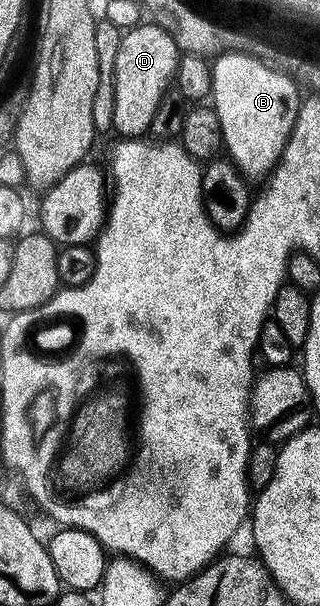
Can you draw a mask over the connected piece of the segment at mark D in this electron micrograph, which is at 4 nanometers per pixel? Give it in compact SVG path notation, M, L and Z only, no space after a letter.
M146 20L125 31L120 40L114 69L113 129L126 138L145 135L161 102L175 85L180 51L176 40L164 28Z

